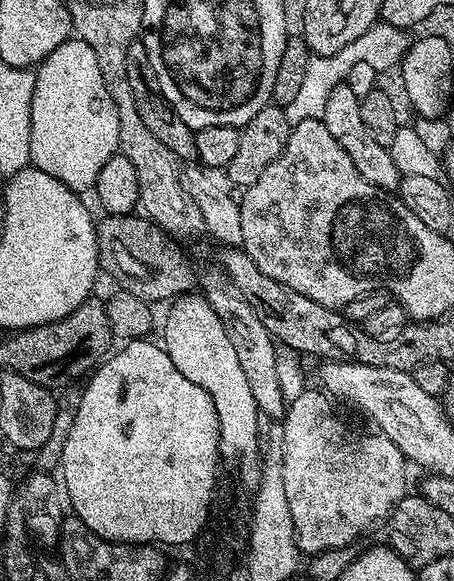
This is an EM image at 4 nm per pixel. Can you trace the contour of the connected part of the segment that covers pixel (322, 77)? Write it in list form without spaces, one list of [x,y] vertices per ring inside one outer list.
[[[377,20],[370,28],[366,28],[366,32],[362,32],[362,36],[358,36],[358,40],[350,40],[346,48],[330,56],[317,54],[309,57],[306,64],[306,77],[303,78],[294,100],[290,100],[290,104],[284,107],[288,123],[295,124],[302,120],[314,120],[315,118],[323,119],[326,112],[326,100],[330,100],[330,92],[334,92],[334,88],[343,83],[353,64],[370,64],[377,72],[395,71],[414,41],[413,35],[408,34],[411,33],[407,29]]]

